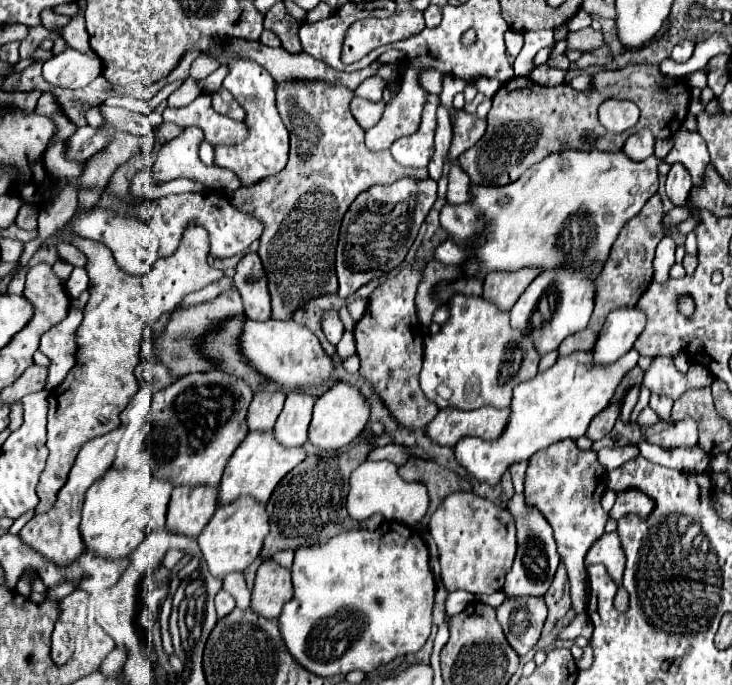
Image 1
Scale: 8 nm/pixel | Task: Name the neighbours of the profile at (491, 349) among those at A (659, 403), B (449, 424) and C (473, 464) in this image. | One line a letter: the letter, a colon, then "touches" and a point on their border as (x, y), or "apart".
A: apart
B: touches (474, 408)
C: touches (517, 385)

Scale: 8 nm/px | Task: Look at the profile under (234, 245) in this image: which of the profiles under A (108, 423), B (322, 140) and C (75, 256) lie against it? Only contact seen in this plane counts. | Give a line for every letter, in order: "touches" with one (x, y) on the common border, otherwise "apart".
A: touches (182, 236)
B: touches (254, 217)
C: apart

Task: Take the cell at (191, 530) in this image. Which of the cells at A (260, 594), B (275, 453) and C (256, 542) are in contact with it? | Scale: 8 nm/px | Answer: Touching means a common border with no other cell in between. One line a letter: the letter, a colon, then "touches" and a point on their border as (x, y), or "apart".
A: apart
B: touches (217, 495)
C: touches (208, 521)

